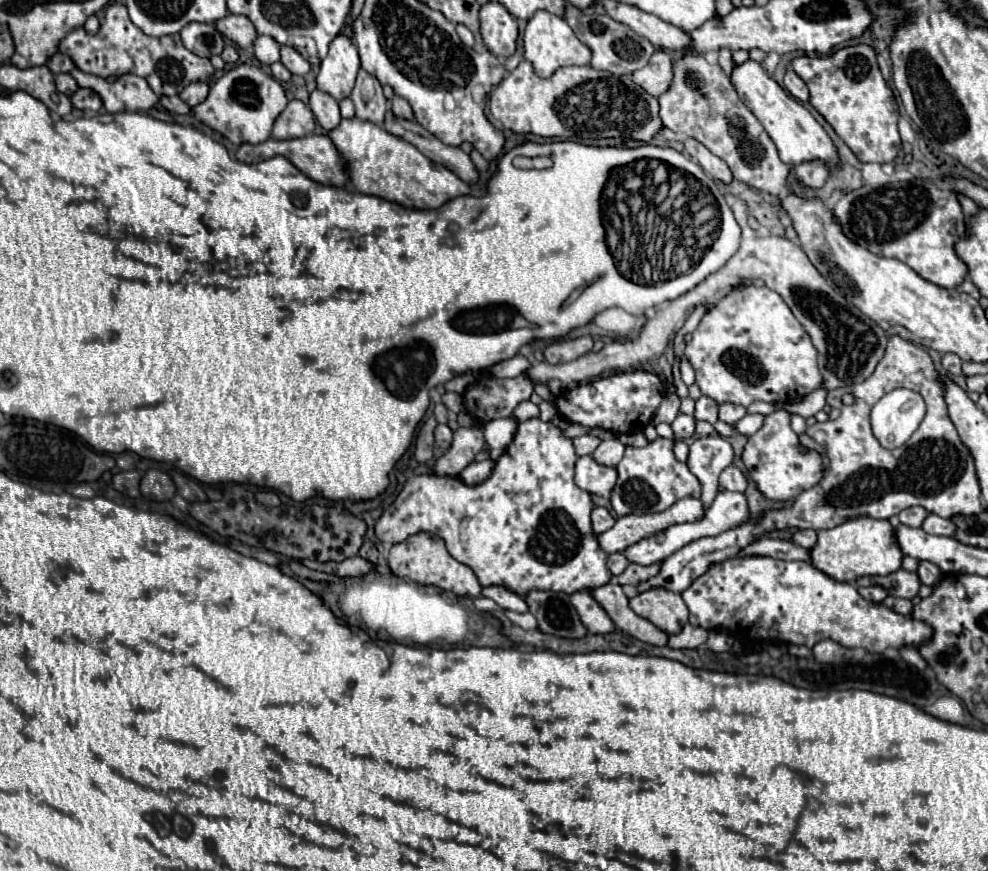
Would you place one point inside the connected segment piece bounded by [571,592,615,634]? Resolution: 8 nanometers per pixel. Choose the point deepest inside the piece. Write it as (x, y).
(592, 615)

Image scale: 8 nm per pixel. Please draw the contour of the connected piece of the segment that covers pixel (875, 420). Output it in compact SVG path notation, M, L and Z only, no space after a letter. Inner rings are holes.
M907 388L885 394L871 410L873 434L883 448L899 448L917 430L925 416L923 398Z

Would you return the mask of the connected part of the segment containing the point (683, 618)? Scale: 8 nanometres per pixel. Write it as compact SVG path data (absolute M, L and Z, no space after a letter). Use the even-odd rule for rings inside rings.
M655 588L629 598L629 606L667 634L679 634L689 620L689 608L681 594Z

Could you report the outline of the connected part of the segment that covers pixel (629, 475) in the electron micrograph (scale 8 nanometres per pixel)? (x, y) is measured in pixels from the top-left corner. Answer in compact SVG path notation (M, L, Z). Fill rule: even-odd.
M657 438L655 442L649 442L645 448L625 448L625 456L617 464L619 480L611 492L611 506L617 512L617 516L663 512L685 496L701 496L699 480L691 474L691 470L685 464L675 460L673 444L675 440Z

